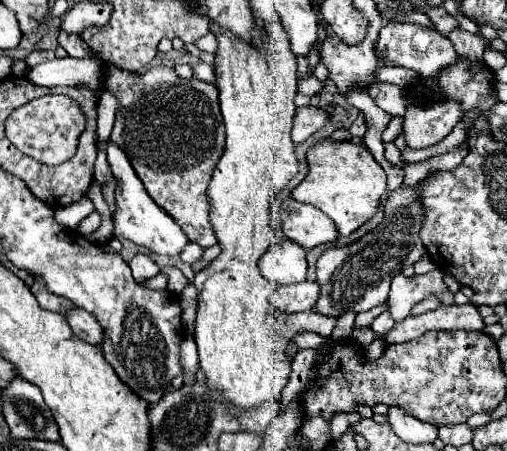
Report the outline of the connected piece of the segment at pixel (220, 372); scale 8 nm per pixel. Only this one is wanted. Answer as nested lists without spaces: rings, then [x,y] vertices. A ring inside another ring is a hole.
[[[274,27],[272,33],[268,33],[268,41],[270,41],[270,55],[262,55],[262,51],[254,51],[252,47],[242,47],[242,43],[234,43],[234,39],[230,39],[230,35],[222,35],[222,31],[216,31],[218,35],[218,51],[216,51],[216,71],[218,71],[218,91],[220,91],[220,109],[222,109],[222,117],[224,117],[224,125],[226,125],[226,147],[224,147],[224,155],[220,157],[216,169],[214,169],[214,175],[212,175],[212,181],[210,181],[210,187],[208,187],[208,197],[210,197],[210,221],[214,225],[214,231],[216,231],[216,237],[218,237],[218,245],[222,247],[222,253],[208,265],[204,267],[202,271],[198,271],[194,275],[194,285],[198,289],[198,309],[196,309],[196,329],[194,329],[194,341],[198,345],[198,355],[200,355],[200,369],[204,371],[204,377],[206,377],[206,383],[212,391],[220,391],[224,395],[224,399],[228,403],[232,403],[234,407],[242,409],[242,411],[250,411],[250,409],[258,409],[260,405],[264,405],[266,401],[278,401],[280,399],[280,393],[282,389],[286,387],[288,383],[288,375],[290,375],[290,363],[284,355],[284,349],[286,349],[286,343],[298,333],[298,331],[312,331],[314,327],[318,327],[318,333],[328,337],[332,333],[332,329],[336,327],[336,317],[328,317],[328,315],[320,315],[316,311],[304,311],[304,313],[298,313],[298,315],[290,315],[290,313],[282,313],[278,309],[272,307],[270,303],[270,297],[276,289],[276,285],[266,279],[258,267],[262,255],[274,245],[274,231],[270,227],[270,213],[272,213],[272,201],[274,201],[274,195],[278,191],[282,191],[290,179],[298,173],[298,157],[296,157],[296,147],[290,139],[290,131],[292,131],[292,119],[294,119],[294,111],[296,111],[296,105],[294,105],[294,95],[296,95],[296,83],[298,83],[298,75],[296,75],[296,57],[294,53],[290,51],[288,43],[286,43],[286,33],[282,31],[282,27]]]

